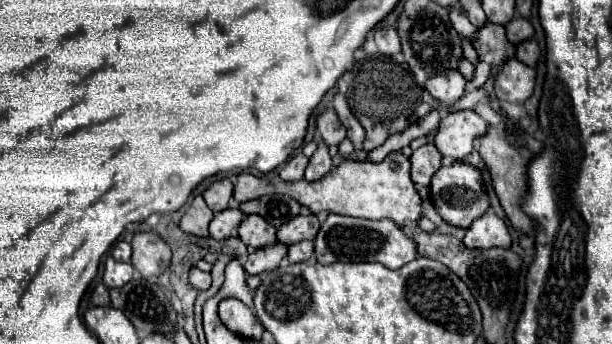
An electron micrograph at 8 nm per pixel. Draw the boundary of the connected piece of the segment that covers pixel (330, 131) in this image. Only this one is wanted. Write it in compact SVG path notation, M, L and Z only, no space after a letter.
M327 108L319 118L317 118L317 130L321 132L323 140L327 146L331 144L341 144L345 140L345 126L339 122L337 114Z

